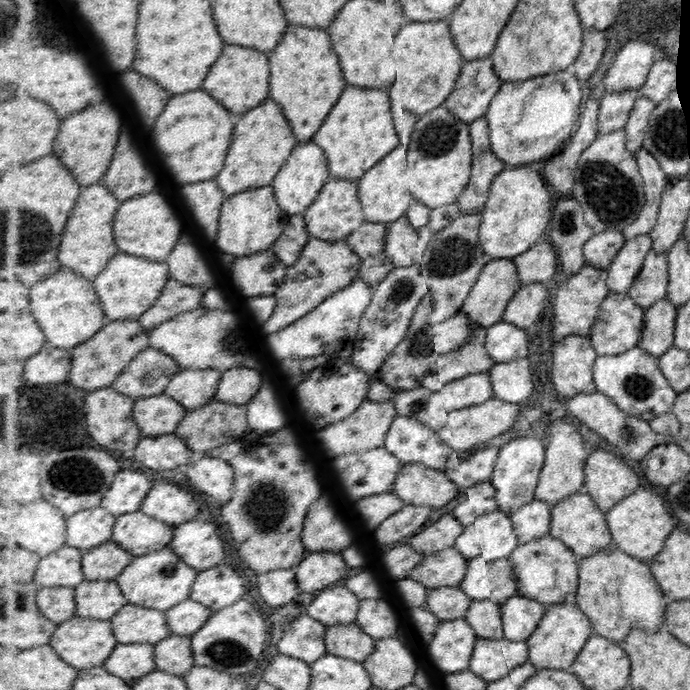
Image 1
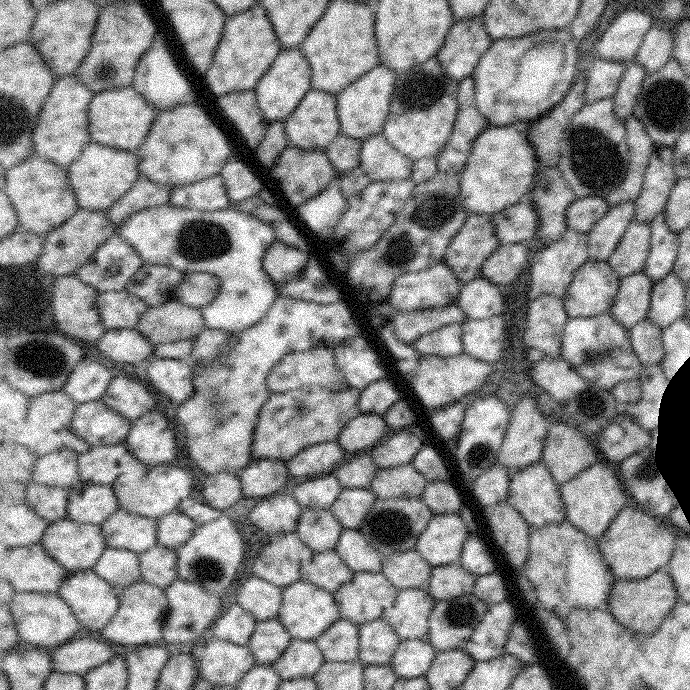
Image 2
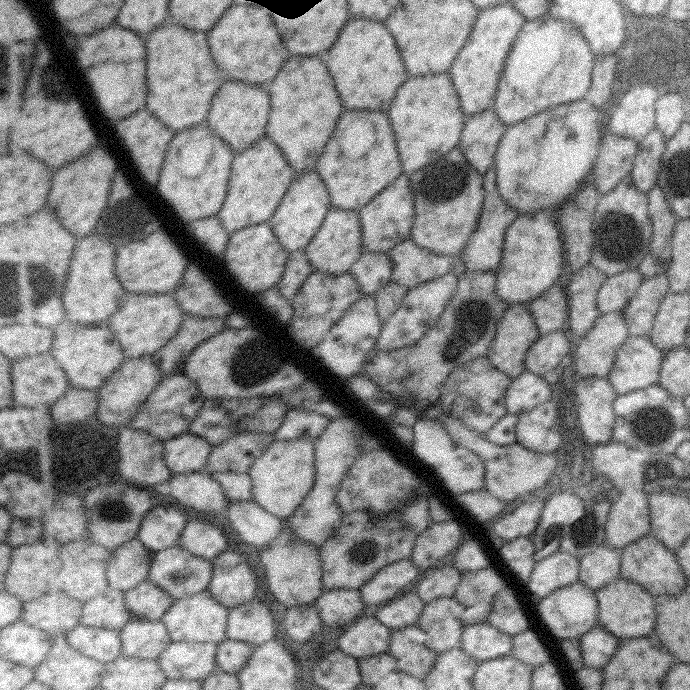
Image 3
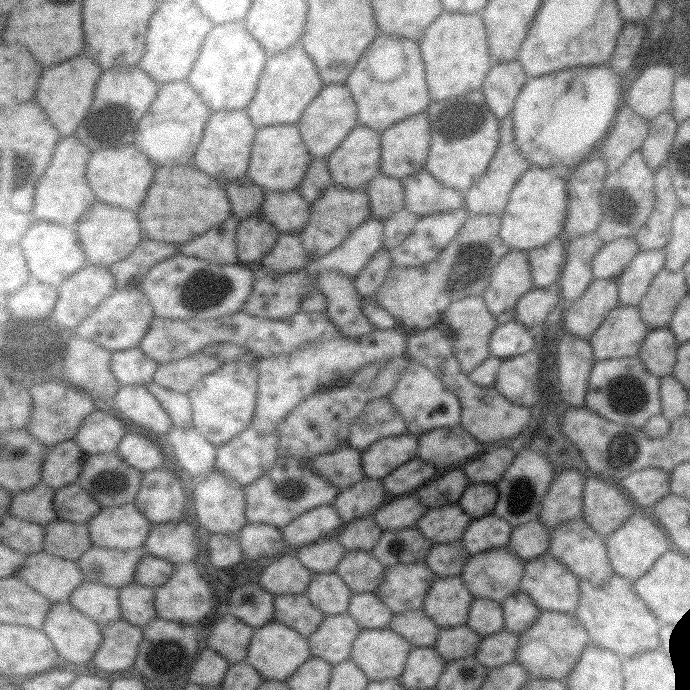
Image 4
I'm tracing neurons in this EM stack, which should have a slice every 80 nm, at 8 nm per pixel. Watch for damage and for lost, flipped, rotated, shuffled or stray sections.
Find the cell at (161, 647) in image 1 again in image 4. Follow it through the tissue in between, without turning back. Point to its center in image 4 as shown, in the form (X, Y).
(138, 604)

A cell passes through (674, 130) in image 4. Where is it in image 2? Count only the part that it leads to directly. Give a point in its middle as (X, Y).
(635, 75)

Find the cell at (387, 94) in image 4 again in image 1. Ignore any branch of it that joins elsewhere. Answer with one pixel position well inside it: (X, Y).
(360, 134)

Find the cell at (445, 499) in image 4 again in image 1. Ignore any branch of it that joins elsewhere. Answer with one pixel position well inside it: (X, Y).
(442, 535)

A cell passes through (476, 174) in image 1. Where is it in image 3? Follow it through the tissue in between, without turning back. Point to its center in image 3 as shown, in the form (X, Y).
(485, 253)

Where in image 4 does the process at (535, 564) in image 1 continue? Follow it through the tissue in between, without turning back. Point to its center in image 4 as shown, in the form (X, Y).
(554, 587)

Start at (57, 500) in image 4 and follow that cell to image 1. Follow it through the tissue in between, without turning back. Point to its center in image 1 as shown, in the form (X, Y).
(107, 562)

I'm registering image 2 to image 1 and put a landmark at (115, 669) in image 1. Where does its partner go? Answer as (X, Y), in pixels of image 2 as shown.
(102, 571)

